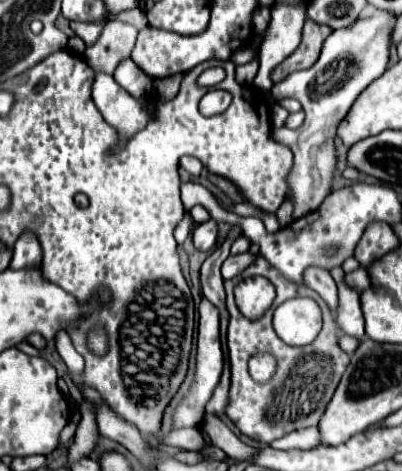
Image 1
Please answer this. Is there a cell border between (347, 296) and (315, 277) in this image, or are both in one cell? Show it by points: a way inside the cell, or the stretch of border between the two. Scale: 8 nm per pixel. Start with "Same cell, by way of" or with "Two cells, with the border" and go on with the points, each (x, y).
Two cells, with the border (330, 271), (331, 276), (333, 277), (333, 280), (335, 280), (338, 288), (339, 307), (335, 315)

